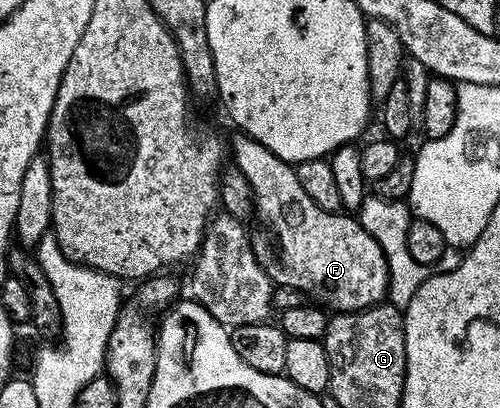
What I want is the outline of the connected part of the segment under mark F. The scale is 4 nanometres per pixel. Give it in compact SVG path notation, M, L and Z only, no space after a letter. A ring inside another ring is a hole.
M236 133L236 136L232 139L232 147L230 143L230 151L231 154L232 151L236 154L234 165L238 169L242 169L242 173L246 173L246 181L250 181L252 202L254 204L254 220L256 219L256 228L253 226L250 231L254 257L258 257L262 269L272 278L272 282L276 287L298 289L309 300L315 301L317 304L323 305L325 308L331 309L336 313L341 311L361 311L367 307L374 307L378 303L385 302L388 294L388 265L386 257L382 253L382 245L378 245L378 241L374 241L374 237L370 237L370 233L360 223L359 218L353 217L348 213L333 213L322 209L318 205L314 205L314 201L310 201L310 197L306 197L306 189L302 189L302 185L298 185L295 166L282 161L274 153L270 153L270 149L266 149L261 143L250 138L249 135Z

